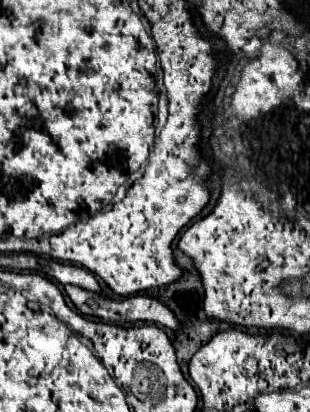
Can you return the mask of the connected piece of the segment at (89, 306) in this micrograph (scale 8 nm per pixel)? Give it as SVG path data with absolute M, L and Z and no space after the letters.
M74 284L64 286L66 294L74 306L86 316L98 316L108 322L158 322L172 330L178 330L180 324L174 314L154 298L148 296L128 296L124 300L114 300L104 294L94 294Z

